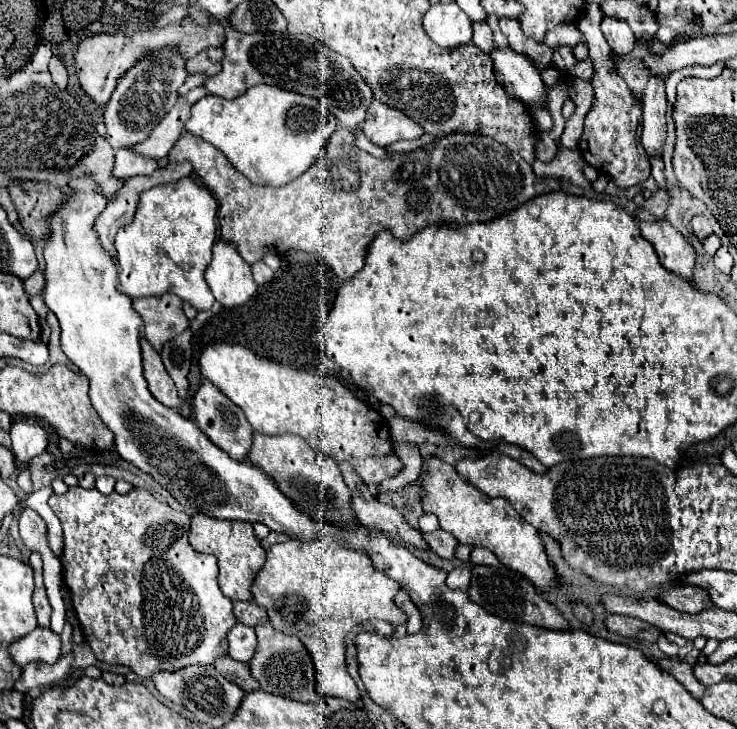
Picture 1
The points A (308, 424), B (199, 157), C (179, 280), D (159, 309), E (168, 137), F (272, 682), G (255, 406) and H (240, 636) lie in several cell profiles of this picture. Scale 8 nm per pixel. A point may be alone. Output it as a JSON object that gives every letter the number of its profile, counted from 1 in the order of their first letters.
{"A":1,"B":2,"C":3,"D":4,"E":5,"F":6,"G":1,"H":7}

